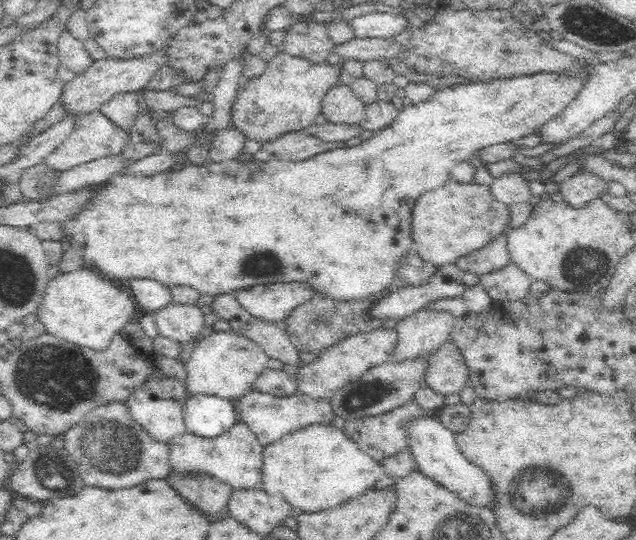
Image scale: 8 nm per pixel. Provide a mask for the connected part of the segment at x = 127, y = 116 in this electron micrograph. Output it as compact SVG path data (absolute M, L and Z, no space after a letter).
M122 91L115 94L99 108L104 115L110 117L119 128L130 132L138 116L138 99L135 91Z

